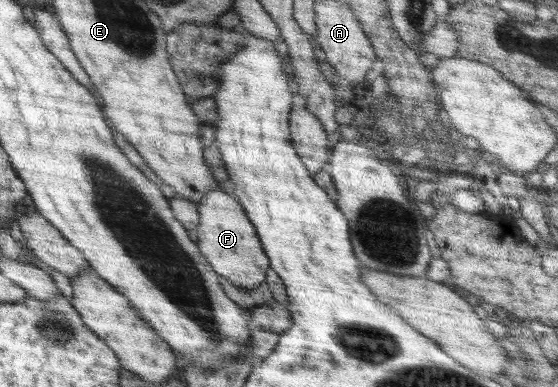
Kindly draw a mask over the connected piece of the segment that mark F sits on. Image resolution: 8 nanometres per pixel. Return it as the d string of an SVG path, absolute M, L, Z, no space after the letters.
M213 189L204 194L204 199L197 207L200 215L196 228L197 246L211 265L211 269L239 288L250 289L264 282L270 269L268 256L265 254L254 224L248 219L234 195L224 190Z

